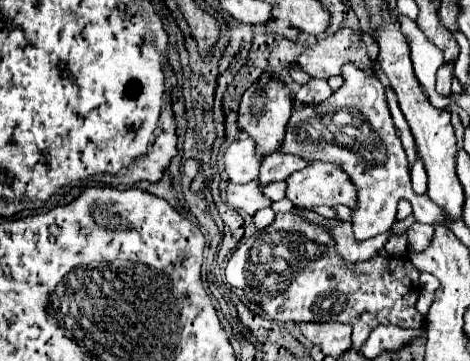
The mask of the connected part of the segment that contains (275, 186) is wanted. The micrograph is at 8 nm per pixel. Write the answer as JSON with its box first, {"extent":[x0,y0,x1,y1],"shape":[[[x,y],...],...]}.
{"extent":[263,181,287,201],"shape":[[[275,181],[275,183],[269,183],[269,185],[263,187],[265,195],[269,195],[269,199],[273,199],[273,201],[285,199],[285,189],[287,189],[285,181]]]}

